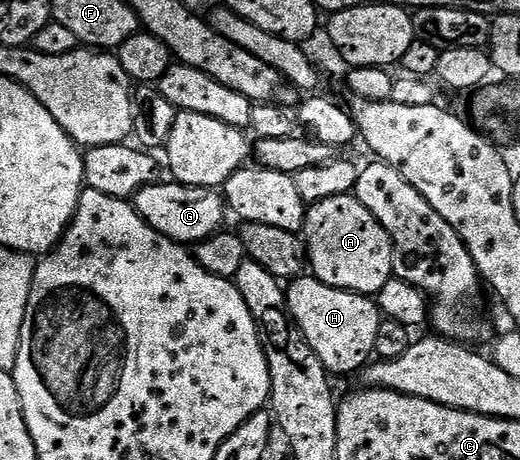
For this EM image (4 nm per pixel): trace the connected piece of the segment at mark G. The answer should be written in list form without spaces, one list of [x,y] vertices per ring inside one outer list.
[[[178,183],[159,184],[147,185],[133,198],[135,210],[145,219],[145,223],[149,223],[149,227],[184,247],[194,246],[224,228],[223,220],[229,217],[229,210],[222,192]]]

